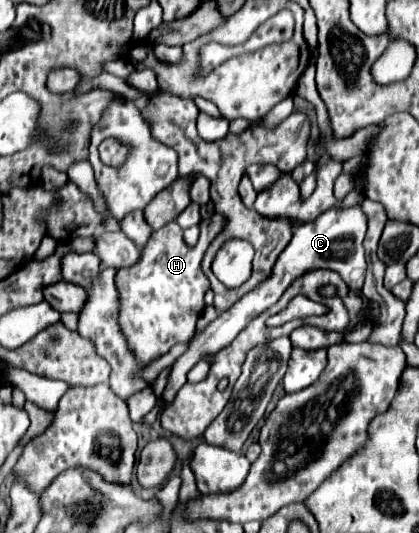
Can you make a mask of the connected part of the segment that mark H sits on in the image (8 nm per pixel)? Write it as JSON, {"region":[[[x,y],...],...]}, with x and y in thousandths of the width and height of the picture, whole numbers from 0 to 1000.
{"region":[[[511,400],[482,422],[473,460],[444,460],[434,430],[420,415],[406,415],[387,430],[368,433],[363,452],[339,467],[339,490],[320,501],[286,505],[277,516],[277,538],[286,550],[286,610],[315,647],[315,659],[334,677],[353,681],[401,662],[411,647],[439,644],[463,629],[463,614],[487,580],[487,550],[501,542],[501,527],[482,508],[482,482],[496,460],[535,430],[539,407]]]}

